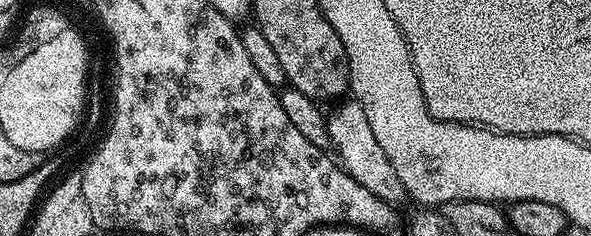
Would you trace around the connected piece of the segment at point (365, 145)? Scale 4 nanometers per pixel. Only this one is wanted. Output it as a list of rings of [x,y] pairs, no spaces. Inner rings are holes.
[[[347,100],[348,103],[338,108],[332,115],[327,116],[327,131],[331,146],[338,149],[337,158],[348,175],[354,177],[360,185],[365,186],[379,200],[384,200],[393,205],[407,200],[407,191],[398,173],[387,160],[386,153],[379,147],[378,141],[371,132],[370,121],[366,118],[365,110],[355,100]]]

